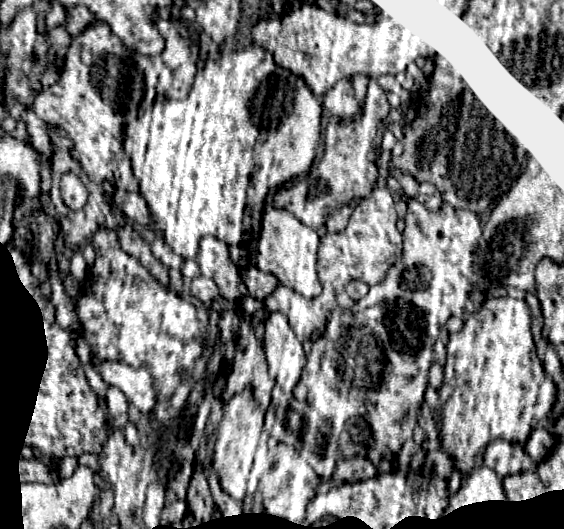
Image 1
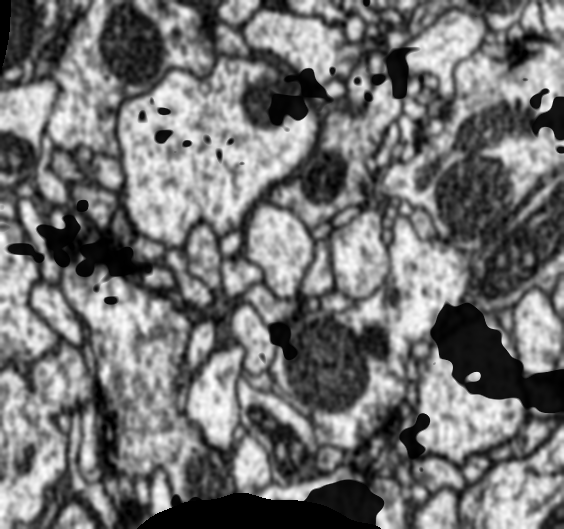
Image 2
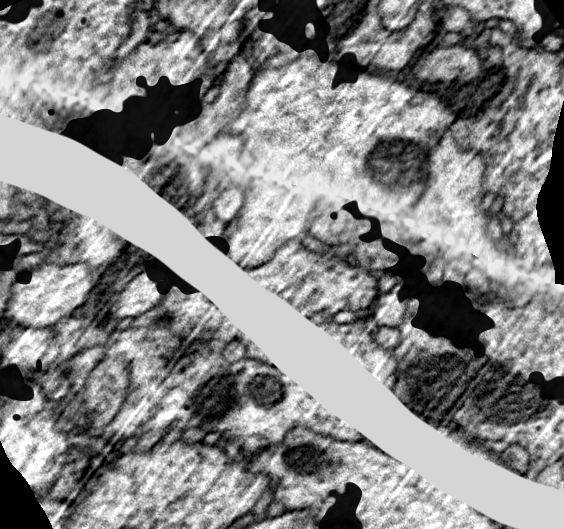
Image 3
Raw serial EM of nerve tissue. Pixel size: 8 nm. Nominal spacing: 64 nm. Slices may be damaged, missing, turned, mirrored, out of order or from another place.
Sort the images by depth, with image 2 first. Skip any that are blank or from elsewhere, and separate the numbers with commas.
2, 1, 3

